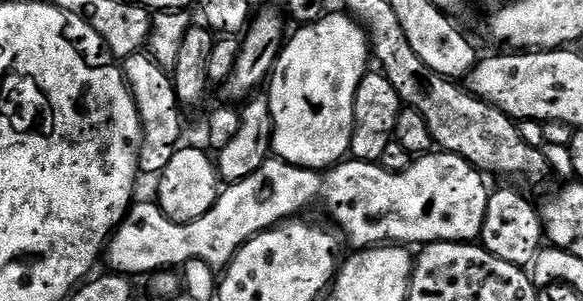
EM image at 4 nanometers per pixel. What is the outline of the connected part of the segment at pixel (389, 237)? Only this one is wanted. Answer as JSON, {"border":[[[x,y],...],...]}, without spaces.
{"border":[[[431,152],[415,157],[413,161],[411,161],[410,166],[406,170],[401,170],[398,174],[396,172],[388,172],[377,162],[343,160],[339,162],[337,166],[333,167],[325,177],[326,176],[327,178],[325,182],[325,180],[322,179],[323,175],[317,170],[305,170],[303,166],[293,166],[292,164],[283,162],[282,159],[277,156],[270,156],[265,159],[265,162],[258,171],[252,172],[251,175],[241,179],[239,182],[229,183],[229,185],[219,193],[216,205],[214,205],[208,212],[204,212],[204,216],[200,216],[200,220],[192,220],[191,222],[172,222],[170,217],[158,207],[157,201],[135,201],[133,205],[131,205],[129,212],[126,214],[126,219],[120,223],[117,230],[110,235],[110,241],[106,243],[106,249],[104,251],[104,266],[106,262],[107,267],[105,267],[105,269],[120,275],[135,276],[134,274],[143,274],[143,276],[149,276],[160,270],[174,270],[175,268],[181,268],[188,260],[204,260],[204,264],[208,264],[216,272],[225,271],[226,267],[230,265],[230,262],[233,261],[234,257],[238,255],[238,249],[240,249],[244,243],[251,242],[257,234],[262,234],[265,230],[273,230],[274,227],[281,226],[283,222],[306,212],[302,210],[308,209],[318,197],[322,197],[323,200],[326,201],[326,206],[330,209],[331,216],[334,217],[340,225],[342,225],[343,231],[341,230],[341,233],[344,235],[344,238],[344,233],[346,233],[347,240],[354,245],[354,248],[373,248],[386,243],[411,244],[410,242],[418,242],[417,244],[429,244],[431,242],[464,242],[470,244],[473,243],[479,235],[481,235],[484,216],[488,212],[488,200],[492,193],[491,187],[486,187],[487,175],[483,173],[483,171],[476,169],[468,160],[464,160],[455,154],[447,154],[445,152]]]}

